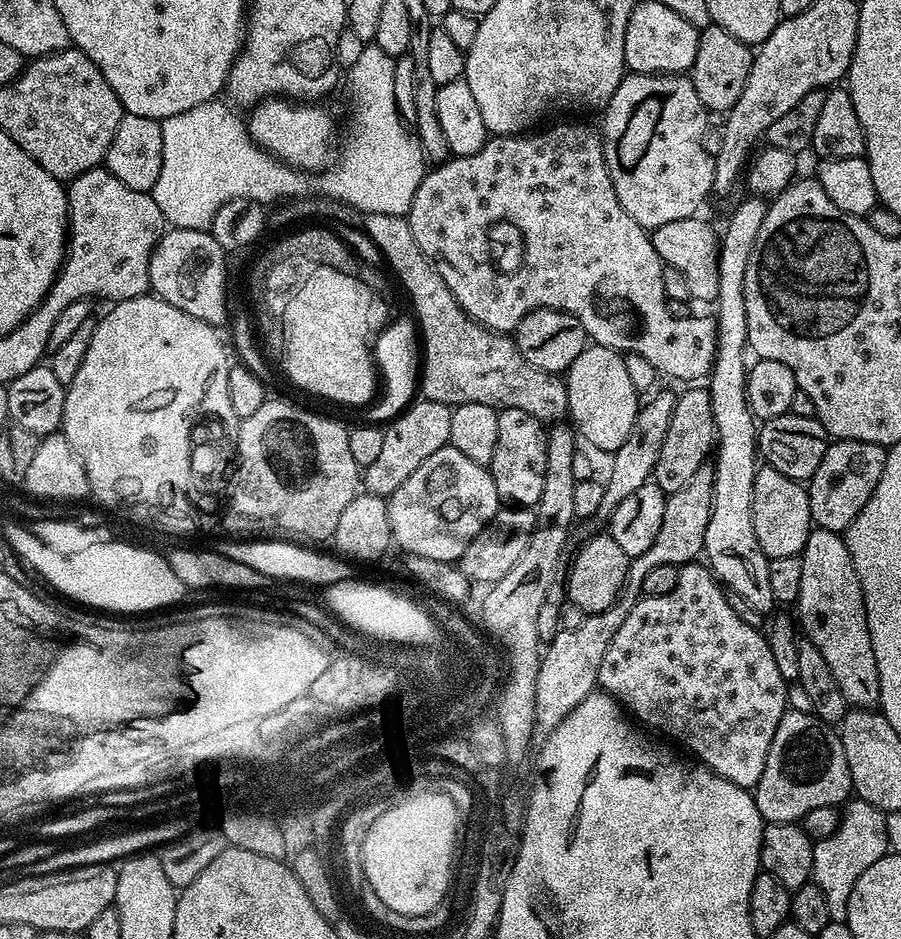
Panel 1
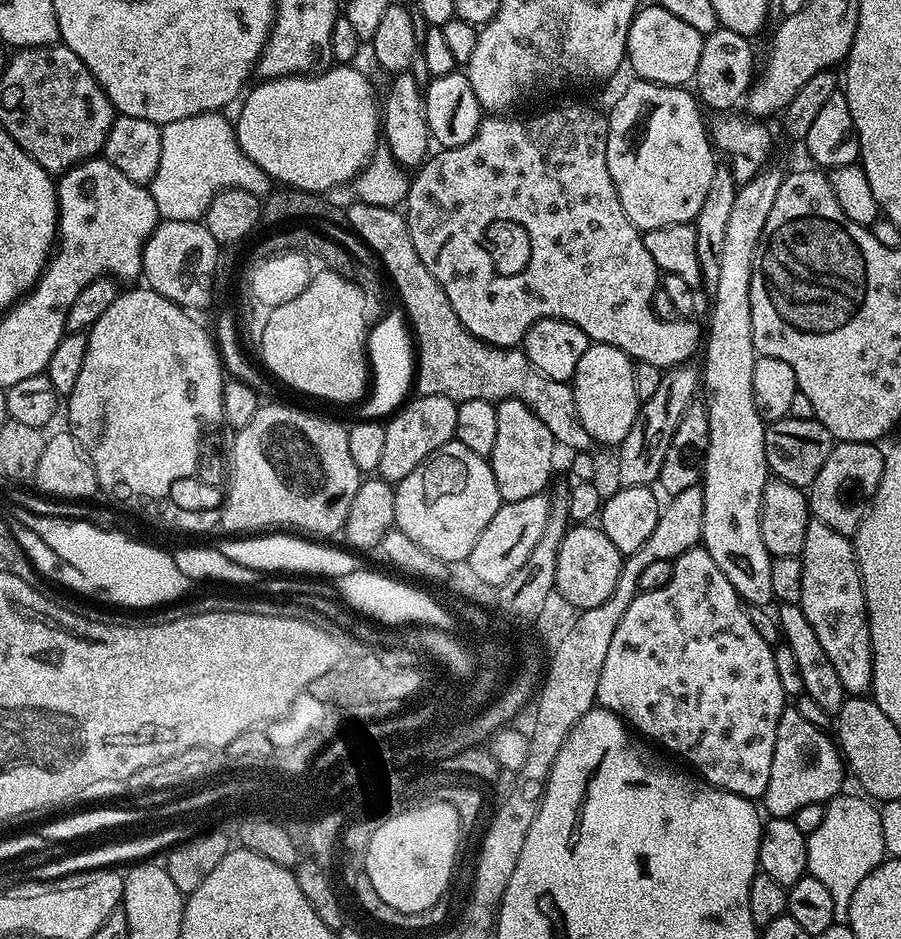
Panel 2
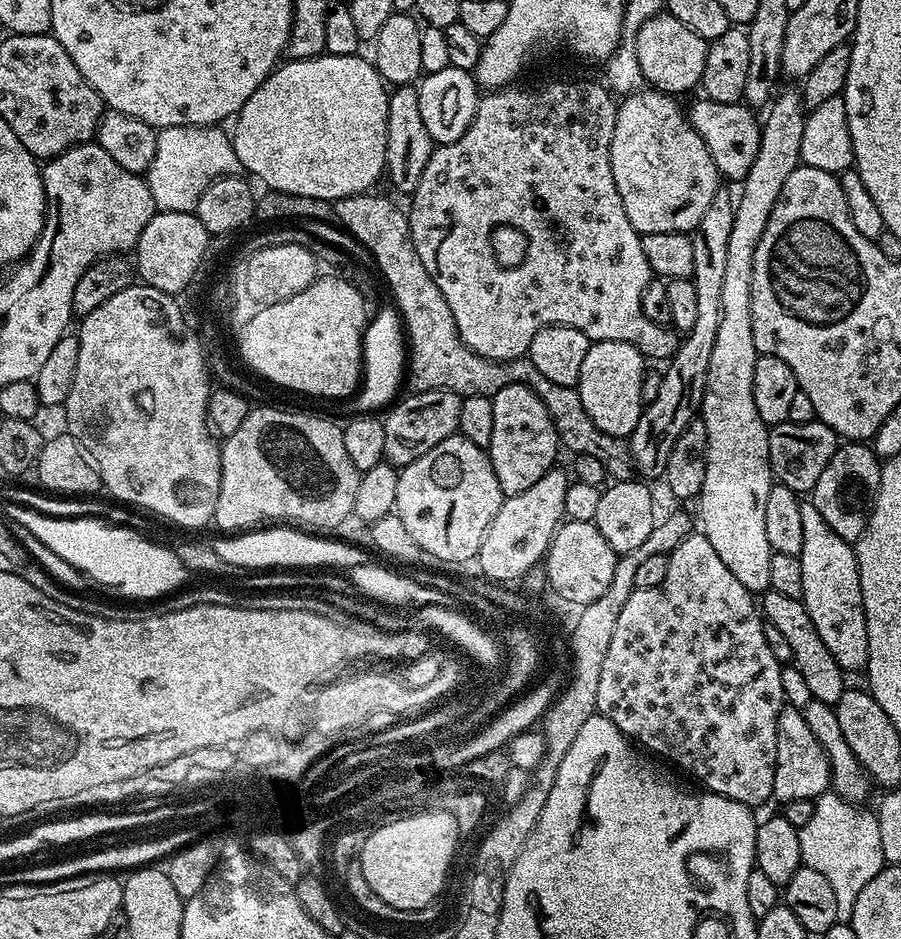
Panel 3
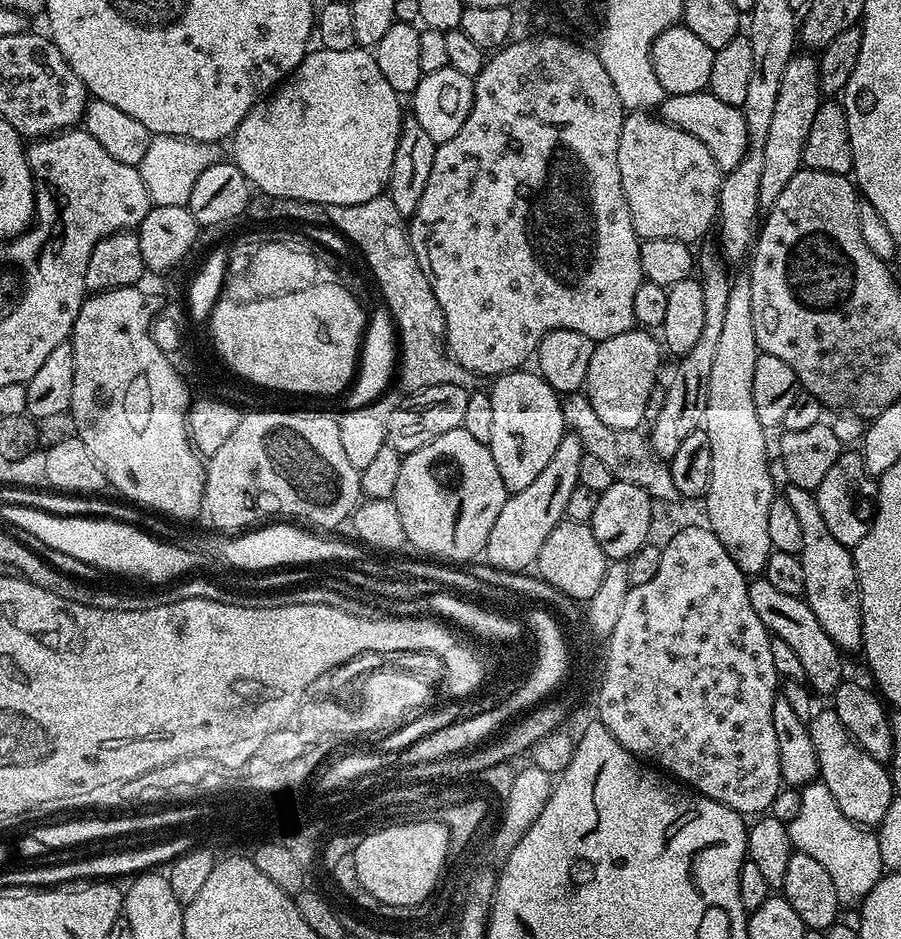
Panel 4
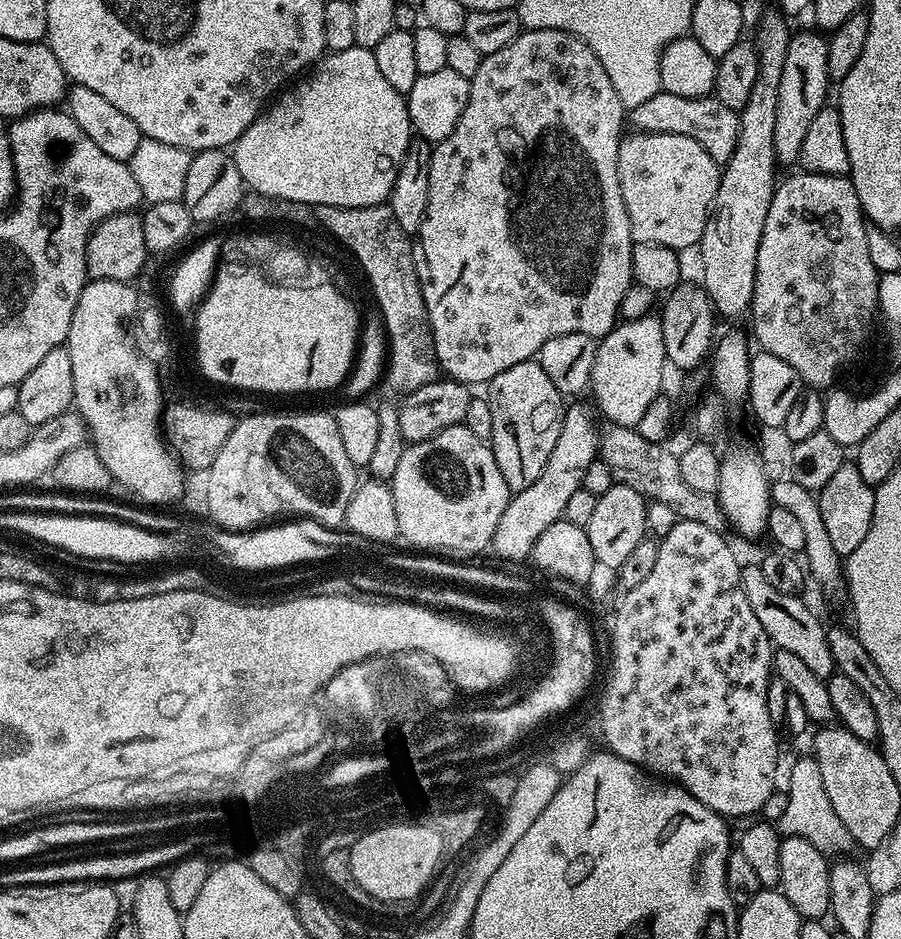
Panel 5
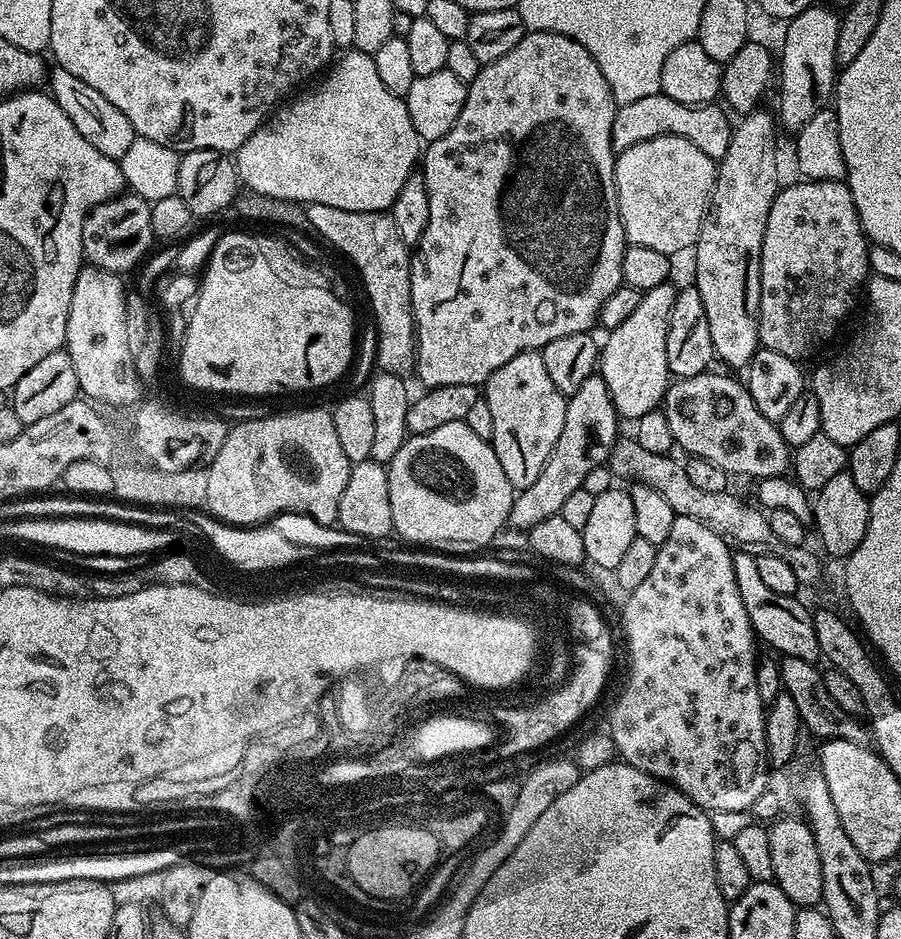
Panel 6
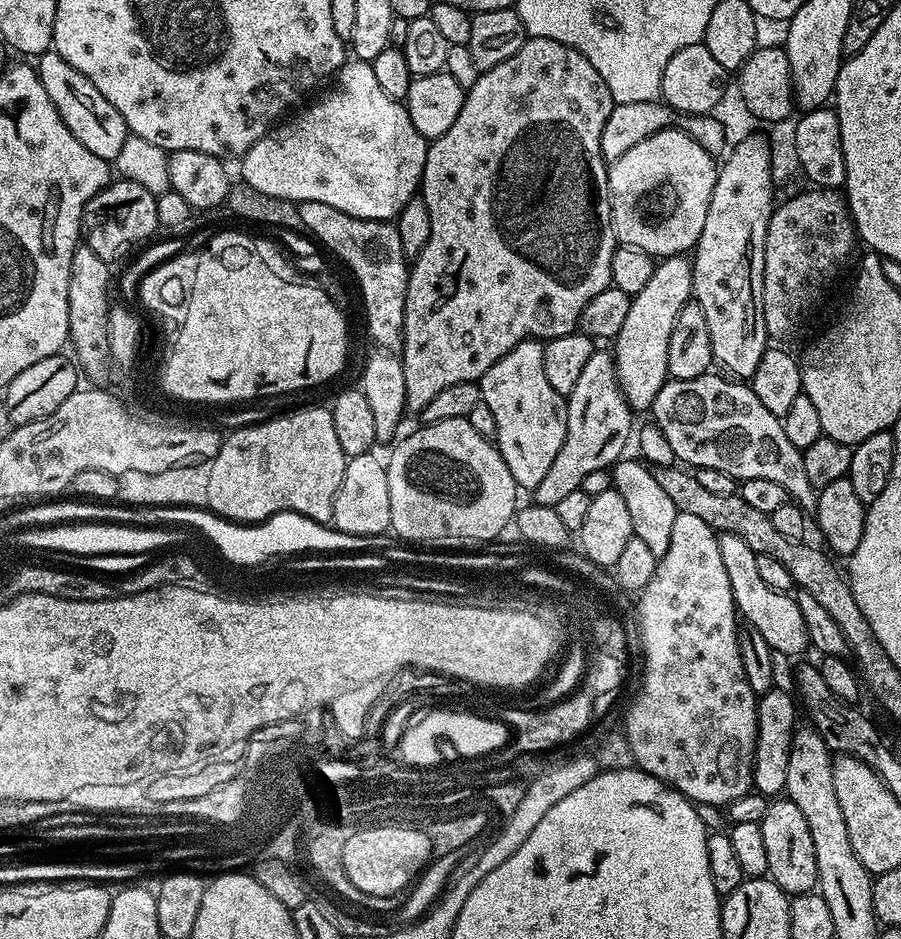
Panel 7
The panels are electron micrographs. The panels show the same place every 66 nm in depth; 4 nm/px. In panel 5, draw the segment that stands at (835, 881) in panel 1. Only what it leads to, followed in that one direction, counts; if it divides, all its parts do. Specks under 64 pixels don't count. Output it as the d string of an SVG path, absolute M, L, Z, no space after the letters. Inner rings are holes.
M806 752L795 760L790 770L786 791L788 798L785 813L776 822L781 835L804 837L812 845L817 846L818 850L822 850L826 854L833 854L832 852L840 852L836 854L849 853L846 851L853 848L854 841L830 804L830 799L826 795L820 778L818 762L811 753Z

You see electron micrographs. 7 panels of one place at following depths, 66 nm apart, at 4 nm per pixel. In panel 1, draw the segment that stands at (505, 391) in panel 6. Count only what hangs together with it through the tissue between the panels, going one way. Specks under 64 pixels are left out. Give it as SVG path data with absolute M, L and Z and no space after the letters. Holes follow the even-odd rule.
M502 408L498 411L498 446L494 446L494 458L490 471L501 501L508 506L534 506L542 498L544 471L546 470L545 425L526 410Z

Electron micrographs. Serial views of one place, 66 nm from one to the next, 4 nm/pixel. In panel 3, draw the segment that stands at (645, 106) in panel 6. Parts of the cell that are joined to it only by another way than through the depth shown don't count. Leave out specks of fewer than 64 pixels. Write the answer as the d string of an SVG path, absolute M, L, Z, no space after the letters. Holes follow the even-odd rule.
M707 98L699 99L693 102L692 109L687 109L689 124L694 126L698 138L706 142L706 150L710 150L710 158L714 158L714 166L721 177L725 181L743 182L746 174L750 174L750 166L754 166L754 158L758 158L762 124L757 113L743 102L731 104Z

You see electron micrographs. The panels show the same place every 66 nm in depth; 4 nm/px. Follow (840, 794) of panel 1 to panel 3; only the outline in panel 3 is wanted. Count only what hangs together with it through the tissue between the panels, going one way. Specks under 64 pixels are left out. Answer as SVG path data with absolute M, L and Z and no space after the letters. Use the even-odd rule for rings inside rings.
M785 707L778 714L778 750L774 766L773 797L780 802L806 798L815 800L817 796L829 791L831 770L828 765L826 750L819 745L810 732L801 709Z

